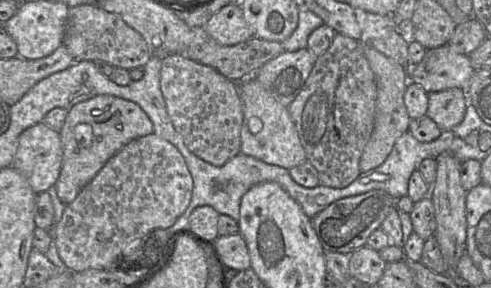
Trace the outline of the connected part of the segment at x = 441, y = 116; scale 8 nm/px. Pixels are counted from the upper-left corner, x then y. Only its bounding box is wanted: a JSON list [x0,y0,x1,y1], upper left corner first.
[427,88,468,131]

